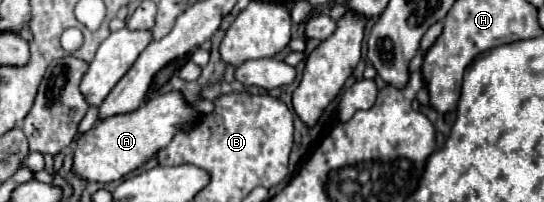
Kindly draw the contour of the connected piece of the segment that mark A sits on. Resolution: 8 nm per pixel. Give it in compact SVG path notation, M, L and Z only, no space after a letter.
M179 91L151 97L147 103L143 103L139 109L131 113L107 117L75 141L73 173L85 181L95 181L95 183L117 181L123 175L141 167L159 149L169 145L177 129L181 129L185 121L193 121L193 117L197 117L197 113L185 103Z

